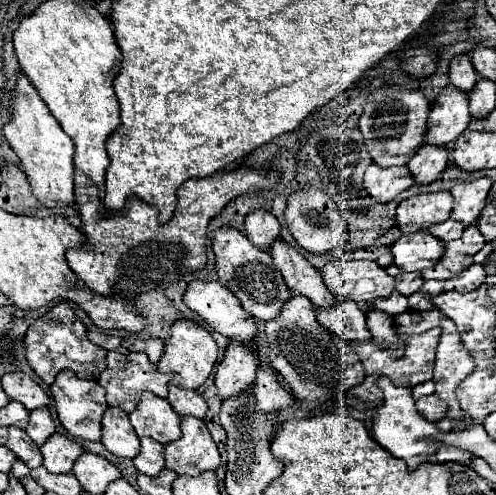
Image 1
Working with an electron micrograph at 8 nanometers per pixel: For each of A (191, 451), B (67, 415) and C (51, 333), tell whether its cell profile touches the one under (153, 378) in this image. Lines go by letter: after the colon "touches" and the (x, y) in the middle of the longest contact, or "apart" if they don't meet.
A: apart
B: touches (104, 390)
C: touches (106, 365)

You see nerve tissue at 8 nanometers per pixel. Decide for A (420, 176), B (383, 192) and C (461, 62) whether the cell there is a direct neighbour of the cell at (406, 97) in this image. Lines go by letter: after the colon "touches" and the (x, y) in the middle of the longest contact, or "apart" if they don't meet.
A: touches (414, 154)
B: touches (389, 166)
C: apart

